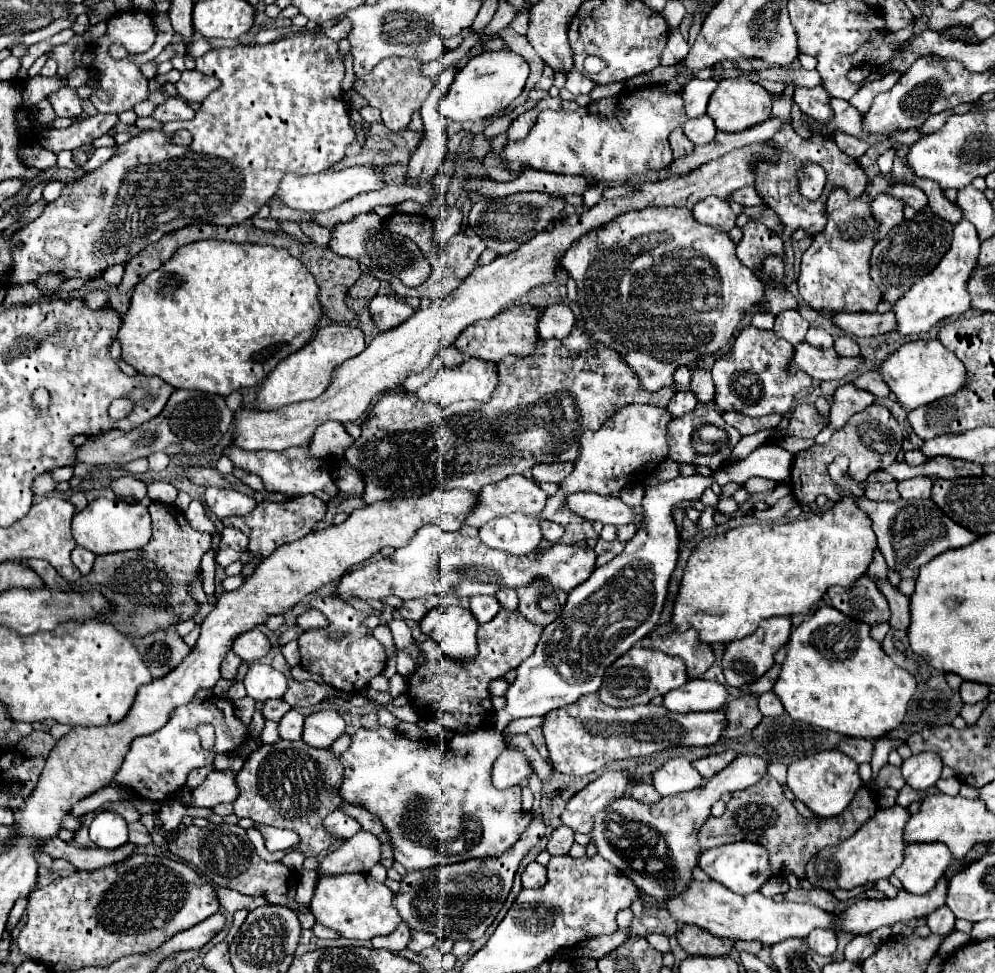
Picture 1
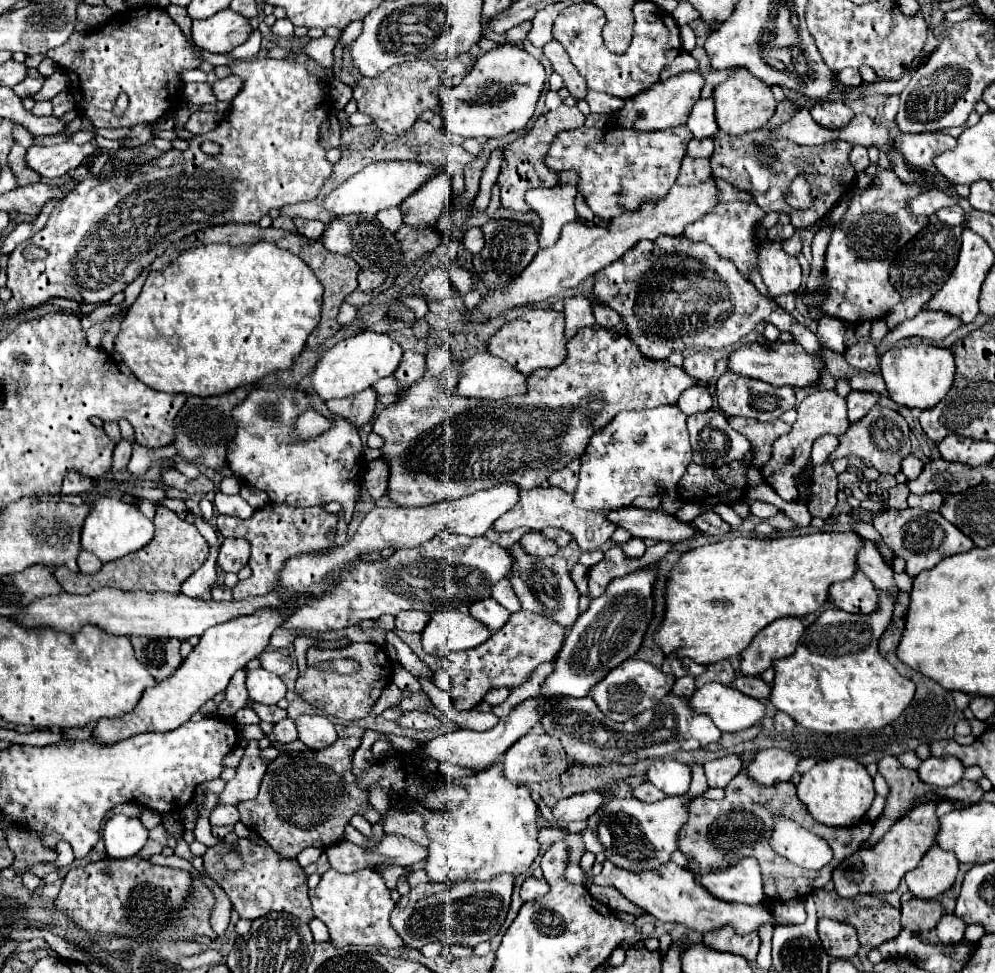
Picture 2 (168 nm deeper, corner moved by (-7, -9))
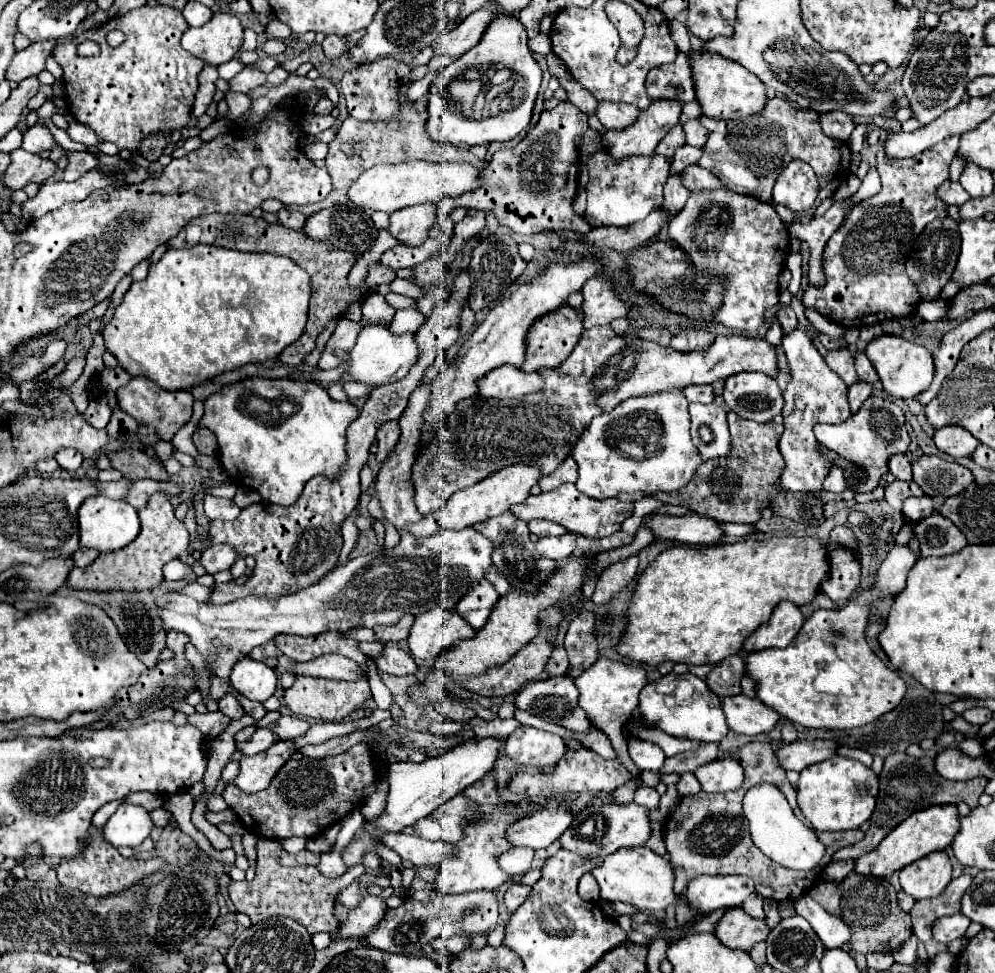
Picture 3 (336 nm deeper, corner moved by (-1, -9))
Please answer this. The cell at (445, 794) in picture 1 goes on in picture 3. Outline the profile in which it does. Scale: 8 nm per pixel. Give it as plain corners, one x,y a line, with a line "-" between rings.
487,773
483,779
479,779
479,783
473,783
471,787
467,787
467,791
463,795
467,795
469,799
479,803
481,821
469,823
467,829
465,829
463,841
457,843
457,855
447,857
447,859
441,861
441,869
437,873
437,891
441,895
469,893
469,891
481,891
481,889
495,891
501,883
505,883
509,879
509,875
499,869
497,855
501,855
507,849
511,849
511,845
505,839
505,829
511,823
515,823
519,817
501,811
503,803
499,799
497,789
495,789
493,773

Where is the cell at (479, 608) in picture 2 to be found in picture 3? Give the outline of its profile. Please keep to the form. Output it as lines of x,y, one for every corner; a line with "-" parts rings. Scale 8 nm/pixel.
479,579
479,583
475,583
475,587
471,587
471,591
467,591
467,595
459,599
459,603
455,605
455,611
471,627
481,629
487,623
497,599
499,599
499,593
495,591
495,587
491,587
487,579

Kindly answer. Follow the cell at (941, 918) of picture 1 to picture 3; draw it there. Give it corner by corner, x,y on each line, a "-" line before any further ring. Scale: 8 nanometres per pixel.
957,913
957,915
951,915
951,917
941,917
933,923
933,937
939,943
947,945
953,939
963,937
969,925
971,925
971,921
963,913

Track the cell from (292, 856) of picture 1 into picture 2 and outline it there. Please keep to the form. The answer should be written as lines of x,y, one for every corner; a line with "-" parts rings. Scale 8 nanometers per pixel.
309,847
309,849
301,851
301,855
297,855
297,861
299,861
299,865
301,865
301,867
307,867
307,865
315,863
319,855
321,855
321,851
319,851
319,849
313,849
313,847

